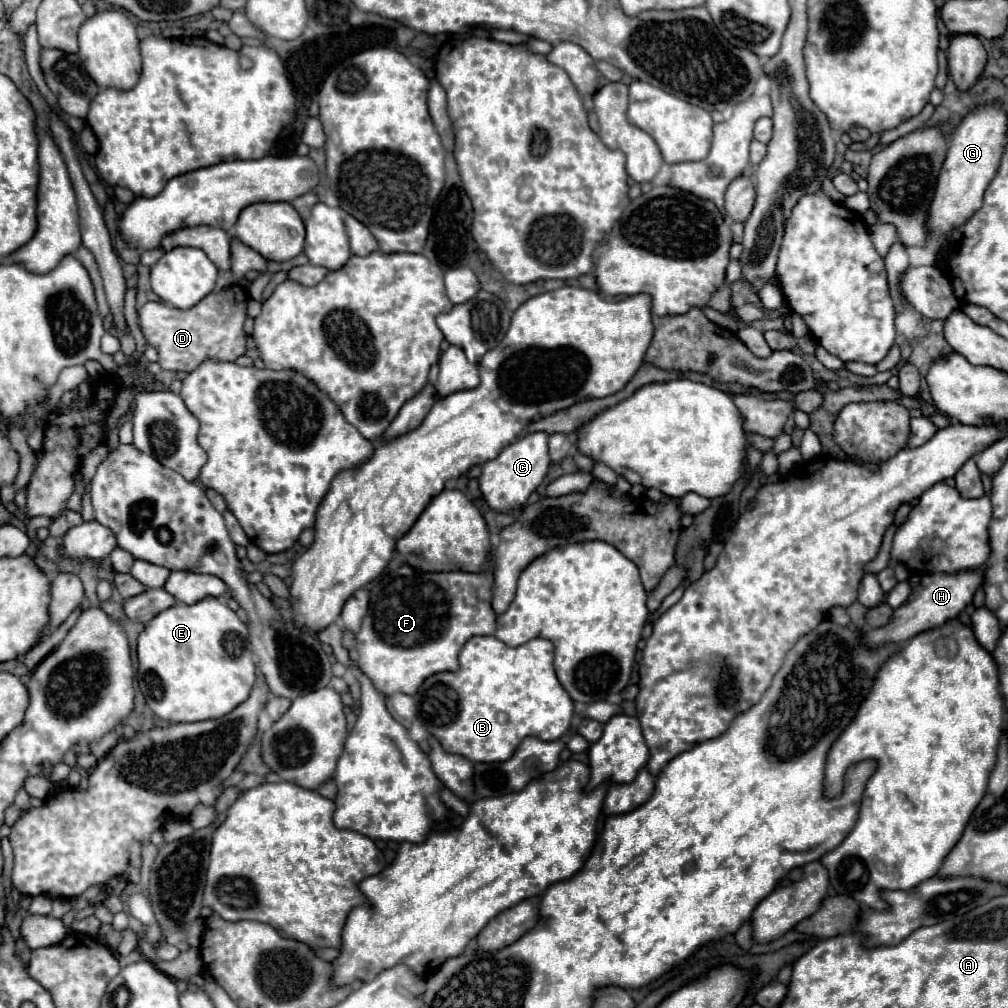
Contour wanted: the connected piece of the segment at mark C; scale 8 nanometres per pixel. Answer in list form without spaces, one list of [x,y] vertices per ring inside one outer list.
[[[532,432],[526,434],[524,438],[508,444],[494,460],[488,460],[482,466],[482,476],[480,480],[480,492],[486,504],[494,512],[512,512],[512,510],[522,510],[530,498],[530,494],[542,484],[546,472],[550,466],[550,456],[548,456],[548,434],[544,432]]]

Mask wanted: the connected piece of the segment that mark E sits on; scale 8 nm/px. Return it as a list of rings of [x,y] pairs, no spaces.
[[[204,598],[192,606],[176,604],[152,618],[138,636],[138,684],[152,712],[166,722],[222,718],[250,696],[254,680],[256,666],[252,662],[250,630],[236,612],[216,598]]]

